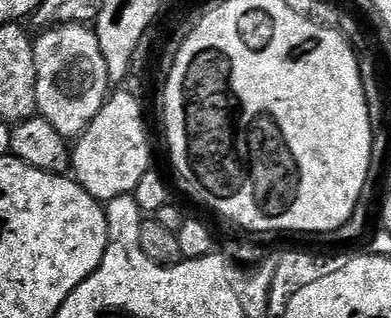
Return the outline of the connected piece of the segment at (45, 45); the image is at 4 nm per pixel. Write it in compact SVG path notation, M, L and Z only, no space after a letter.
M63 23L39 35L34 39L38 115L64 136L83 135L112 91L100 41L93 26L85 23Z

